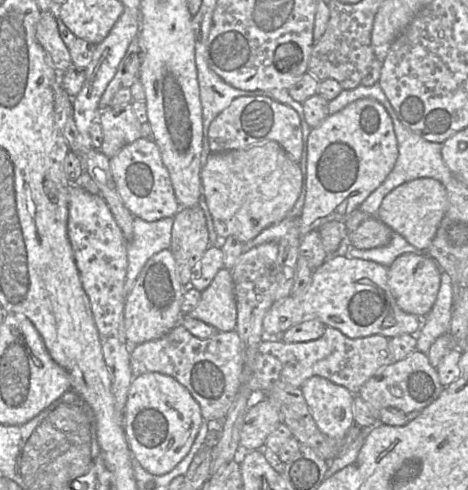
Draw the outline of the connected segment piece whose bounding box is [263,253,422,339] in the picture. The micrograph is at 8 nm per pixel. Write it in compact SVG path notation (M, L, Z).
M335 253L332 256L329 256L328 259L317 269L313 270L312 273L312 279L309 287L299 296L292 296L290 295L287 298L284 298L282 300L279 300L275 302L271 308L268 310L266 313L264 319L263 319L263 329L266 333L266 338L265 339L279 339L279 336L283 334L285 331L287 331L290 327L306 321L310 319L316 319L322 322L326 327L332 327L335 328L339 331L341 331L344 335L350 338L362 338L362 337L367 337L371 335L381 335L386 338L393 338L401 334L410 334L410 335L416 335L417 332L419 331L419 328L421 326L422 322L422 317L418 317L416 315L406 313L404 312L396 302L396 299L391 291L391 288L388 285L387 282L387 273L388 273L388 267L378 264L373 261L368 261L368 260L363 260L363 259L357 259L357 258L352 258L344 253Z

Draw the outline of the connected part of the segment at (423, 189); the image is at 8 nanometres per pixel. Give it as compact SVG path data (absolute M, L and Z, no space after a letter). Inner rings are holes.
M417 178L389 192L382 200L375 217L420 252L425 252L437 232L447 207L447 192L440 181L433 178Z

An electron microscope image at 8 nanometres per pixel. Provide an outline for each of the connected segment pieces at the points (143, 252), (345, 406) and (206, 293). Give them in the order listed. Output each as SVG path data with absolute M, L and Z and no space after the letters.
M134 217L133 239L127 244L126 295L131 291L146 262L156 253L169 249L172 227L173 217L163 218L154 222L146 222Z
M321 376L308 378L300 387L320 431L334 439L343 438L354 424L353 401L356 395Z
M224 267L217 272L210 285L201 292L197 306L187 315L217 331L235 330L236 299L230 270Z

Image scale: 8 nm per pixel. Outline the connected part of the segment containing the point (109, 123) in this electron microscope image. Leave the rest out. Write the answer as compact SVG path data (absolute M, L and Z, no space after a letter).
M131 103L101 110L98 117L103 132L100 151L111 159L123 147L142 137L142 124L137 119Z

